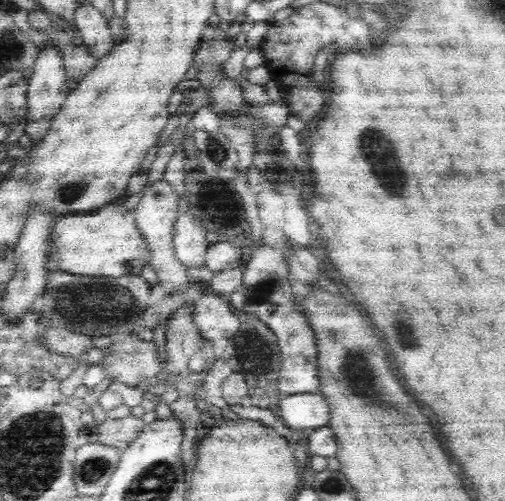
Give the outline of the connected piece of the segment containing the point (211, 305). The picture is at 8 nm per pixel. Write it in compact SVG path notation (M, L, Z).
M204 296L193 305L193 310L194 323L200 335L212 344L232 338L240 328L234 309L222 296Z

